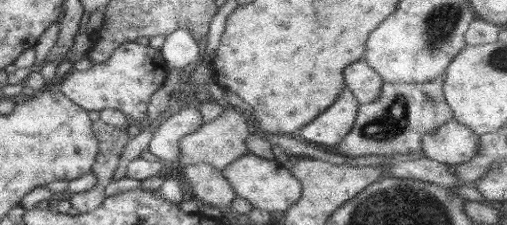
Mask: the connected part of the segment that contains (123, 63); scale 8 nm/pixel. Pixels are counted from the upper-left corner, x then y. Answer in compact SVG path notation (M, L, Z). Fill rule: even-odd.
M127 41L115 49L103 63L94 64L85 71L72 69L54 86L87 112L113 109L121 111L132 122L138 123L147 117L151 96L163 87L169 69L161 50Z

